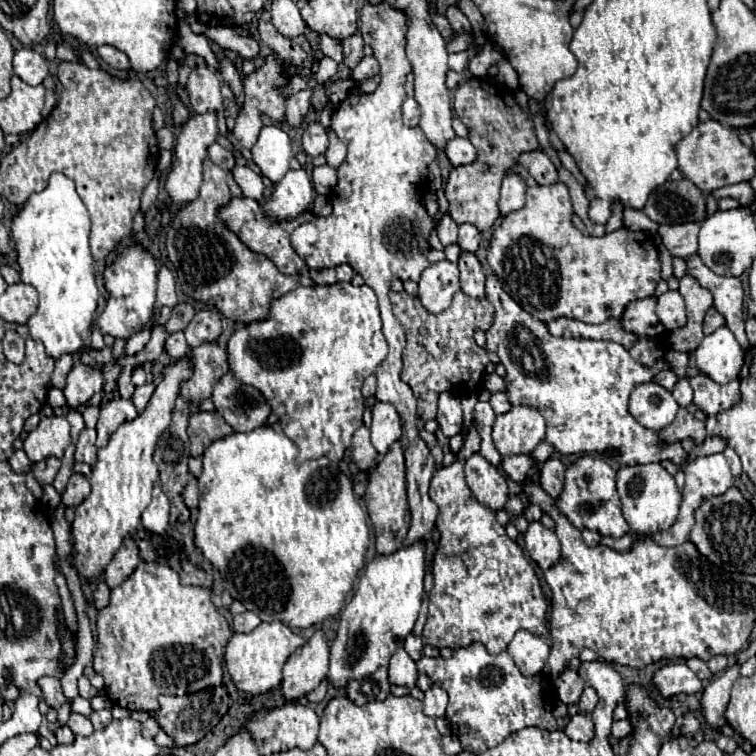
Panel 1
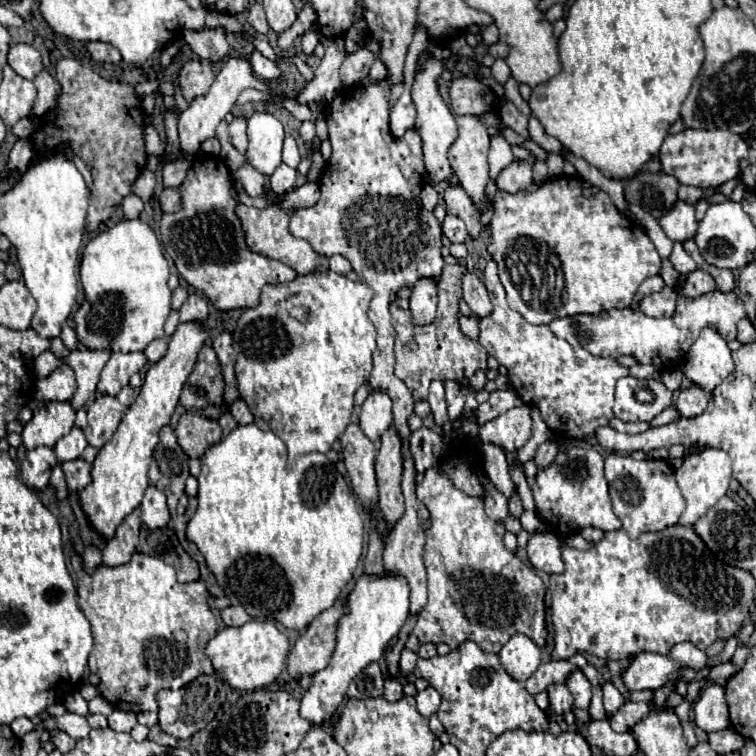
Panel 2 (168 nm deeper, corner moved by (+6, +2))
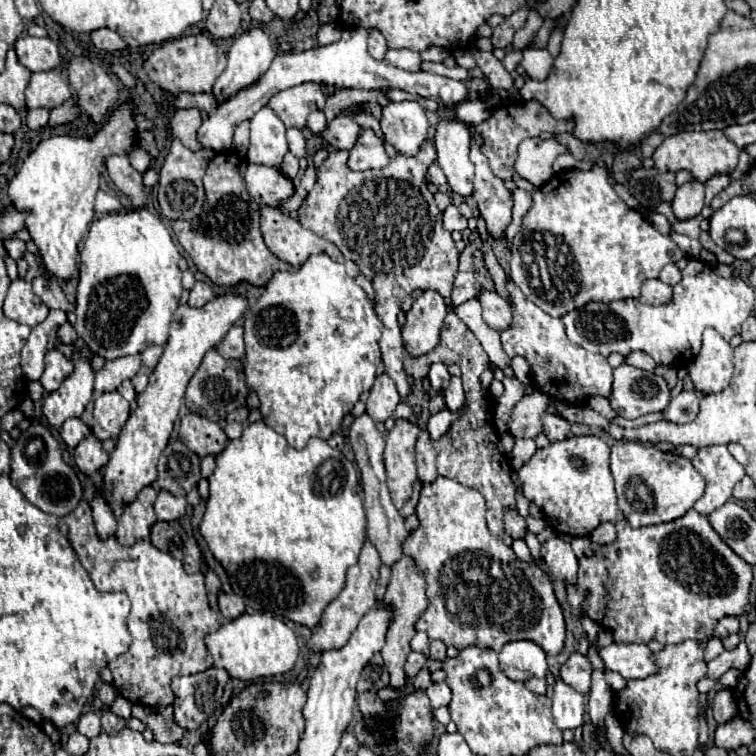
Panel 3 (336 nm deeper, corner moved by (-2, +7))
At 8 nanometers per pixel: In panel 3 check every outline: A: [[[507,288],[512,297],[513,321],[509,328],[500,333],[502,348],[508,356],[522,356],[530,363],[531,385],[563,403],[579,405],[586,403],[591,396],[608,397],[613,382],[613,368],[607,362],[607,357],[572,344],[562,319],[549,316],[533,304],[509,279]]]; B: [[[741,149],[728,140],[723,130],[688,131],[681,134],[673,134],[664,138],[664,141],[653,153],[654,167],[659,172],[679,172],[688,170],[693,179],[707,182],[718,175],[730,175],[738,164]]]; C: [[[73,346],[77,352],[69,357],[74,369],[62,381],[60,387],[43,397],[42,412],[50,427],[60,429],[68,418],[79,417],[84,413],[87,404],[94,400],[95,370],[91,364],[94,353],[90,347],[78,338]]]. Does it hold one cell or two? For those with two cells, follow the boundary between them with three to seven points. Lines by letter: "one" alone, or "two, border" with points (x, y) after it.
A: one
B: one
C: one

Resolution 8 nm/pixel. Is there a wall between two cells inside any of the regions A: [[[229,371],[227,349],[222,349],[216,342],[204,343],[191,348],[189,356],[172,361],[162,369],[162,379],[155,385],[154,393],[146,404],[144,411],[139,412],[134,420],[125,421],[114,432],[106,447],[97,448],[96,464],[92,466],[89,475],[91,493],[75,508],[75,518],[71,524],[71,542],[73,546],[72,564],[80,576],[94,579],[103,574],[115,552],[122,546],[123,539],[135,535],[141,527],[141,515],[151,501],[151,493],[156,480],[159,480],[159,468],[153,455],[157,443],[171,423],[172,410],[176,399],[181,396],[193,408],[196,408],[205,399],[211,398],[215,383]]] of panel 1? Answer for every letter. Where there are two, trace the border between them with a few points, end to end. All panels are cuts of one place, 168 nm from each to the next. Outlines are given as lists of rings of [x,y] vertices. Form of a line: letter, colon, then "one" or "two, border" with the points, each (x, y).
A: two, border (189, 356), (193, 370), (180, 386), (180, 395)

